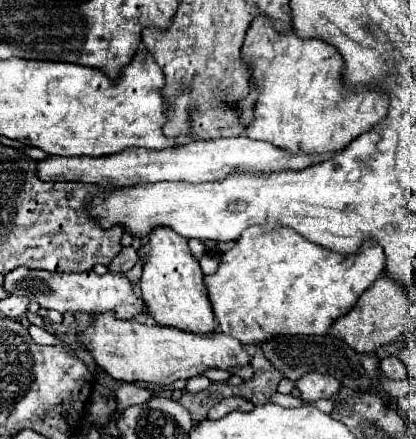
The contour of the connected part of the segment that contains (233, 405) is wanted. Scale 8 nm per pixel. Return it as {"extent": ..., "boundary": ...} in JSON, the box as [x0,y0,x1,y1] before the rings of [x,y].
{"extent":[209,397,255,419],"boundary":[[[227,397],[223,401],[219,401],[217,405],[213,405],[213,409],[209,411],[209,419],[217,419],[217,417],[225,417],[227,413],[233,411],[251,411],[255,405],[243,397]]]}

